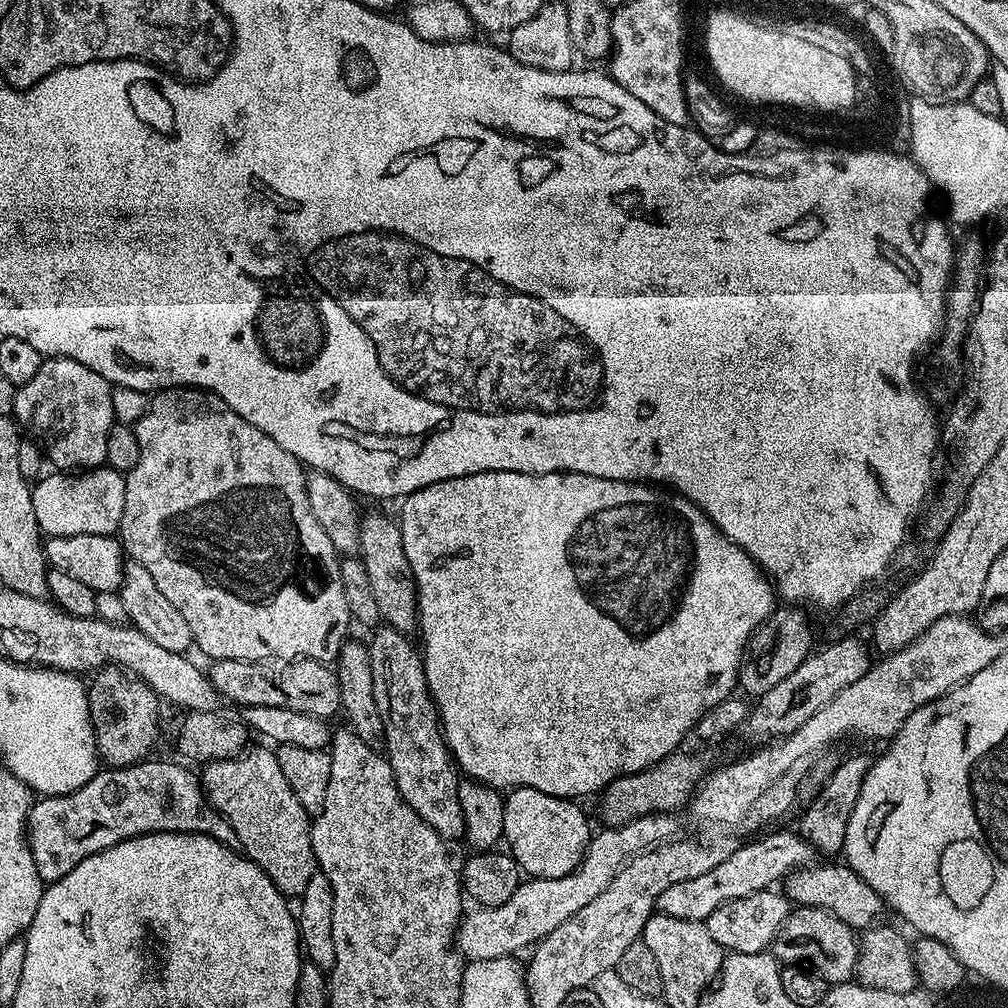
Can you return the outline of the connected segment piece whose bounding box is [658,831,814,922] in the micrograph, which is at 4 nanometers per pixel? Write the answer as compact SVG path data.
M772 832L761 840L752 840L732 853L729 851L724 860L714 866L714 870L706 870L706 874L698 874L698 878L674 882L674 886L662 890L659 911L670 918L704 922L710 914L714 914L714 910L718 910L718 906L722 906L722 902L744 898L779 885L789 873L797 868L807 868L814 860L813 847L801 835L792 832Z

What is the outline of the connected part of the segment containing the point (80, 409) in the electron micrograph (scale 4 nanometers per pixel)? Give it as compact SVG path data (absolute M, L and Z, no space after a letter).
M65 356L45 359L42 366L38 366L38 374L34 374L34 378L30 378L30 382L19 385L14 398L14 410L12 416L15 423L42 449L43 455L53 465L56 470L91 470L101 467L106 461L106 438L110 438L110 430L112 425L116 423L116 415L114 414L114 402L112 401L113 385L106 382L106 378L102 378L102 374L94 374L94 370L90 370L86 366L82 366L82 362L74 362Z

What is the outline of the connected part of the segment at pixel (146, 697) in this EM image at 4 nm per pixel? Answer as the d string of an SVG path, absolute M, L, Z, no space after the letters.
M105 666L91 680L86 691L99 759L103 763L105 760L108 768L128 768L149 759L153 755L152 743L156 740L156 723L162 707L155 690L119 666Z

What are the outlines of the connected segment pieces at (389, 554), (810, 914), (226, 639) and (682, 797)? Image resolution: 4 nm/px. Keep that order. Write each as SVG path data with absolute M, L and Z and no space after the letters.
M365 511L360 517L359 559L364 561L370 587L378 602L381 621L389 628L397 628L405 634L417 631L416 579L406 562L406 550L402 546L402 530L395 519L384 512Z
M796 906L789 911L786 922L782 922L778 934L772 940L770 951L781 965L805 964L831 986L847 984L855 977L860 946L854 929L846 922L834 918L834 914L821 908Z
M187 387L187 388L166 388L166 389L164 389L164 391L162 391L162 392L158 392L158 393L155 393L155 395L153 395L153 396L152 396L152 397L151 397L151 399L149 399L149 401L148 401L148 409L147 409L147 410L146 410L146 414L142 414L142 418L138 418L138 422L137 422L137 423L136 423L136 425L134 425L134 427L135 427L135 429L136 429L136 437L137 437L137 438L138 438L138 450L139 450L139 451L140 451L140 453L139 453L139 454L138 454L138 462L137 462L137 463L136 463L136 465L135 465L135 466L133 466L133 468L132 468L132 469L131 469L131 470L130 470L130 471L129 471L129 472L128 472L128 473L126 473L126 475L125 475L125 478L124 478L124 485L125 485L125 486L126 486L126 510L122 510L122 522L121 522L121 523L120 523L120 530L119 530L119 533L118 533L118 539L119 539L119 541L120 541L120 543L121 543L121 545L122 545L122 547L123 547L123 549L124 549L124 551L125 551L125 553L127 553L127 555L128 555L128 556L129 556L129 557L131 557L131 559L134 559L134 560L136 560L136 561L138 561L138 563L139 563L139 564L141 564L141 565L142 565L142 566L146 566L146 570L150 570L150 578L154 578L154 583L156 583L156 584L157 584L157 585L158 585L158 590L162 590L162 594L163 594L163 596L165 596L165 598L166 598L166 599L168 599L168 600L169 600L169 601L170 601L170 602L171 602L171 603L172 603L172 605L173 605L173 606L174 606L174 610L178 610L178 614L182 614L182 618L186 618L186 626L190 626L190 634L191 634L191 635L192 635L192 642L193 642L193 645L195 645L195 647L196 647L196 648L197 648L197 649L198 649L198 648L199 648L199 647L200 647L200 648L201 648L201 650L202 650L202 651L204 651L204 652L205 652L205 654L206 654L206 655L208 655L208 656L209 656L209 658L210 658L210 659L209 659L209 661L212 661L212 662L215 662L215 661L217 661L217 660L255 660L255 661L257 661L257 662L276 662L276 661L280 661L280 662L287 662L287 661L290 661L290 660L307 660L307 659L310 659L310 660L323 660L323 661L325 661L325 662L332 662L332 661L335 661L335 659L336 659L336 657L337 657L337 656L339 656L339 654L340 654L340 651L341 651L341 650L342 650L342 646L343 646L343 645L344 645L344 644L345 644L345 642L346 642L346 641L347 641L347 640L348 640L348 639L349 639L349 636L348 636L348 624L349 624L349 625L350 625L350 617L349 617L349 614L348 614L348 607L347 607L347 606L346 606L346 593L345 593L345 592L344 592L344 591L343 591L343 590L342 590L342 574L341 574L341 573L340 573L340 561L341 561L341 557L340 557L340 556L339 556L339 555L338 555L338 554L337 554L337 552L336 552L336 551L335 551L335 550L334 550L334 542L330 542L330 538L326 538L326 530L322 530L322 526L318 526L318 518L314 518L314 514L313 514L313 513L312 513L312 511L311 511L311 510L310 510L310 498L309 498L309 497L308 497L308 491L307 491L307 490L306 490L306 482L307 482L307 481L308 481L308 478L307 478L307 475L306 475L306 468L305 468L305 465L303 465L303 464L301 464L301 463L300 463L300 460L299 460L299 459L298 459L298 458L294 458L294 454L290 454L290 450L282 450L282 446L278 446L278 442L274 442L274 438L270 438L270 434L262 434L262 430L258 430L258 426L250 426L250 422L246 422L246 418L242 418L242 417L241 417L241 416L239 416L239 414L237 414L237 412L235 412L235 411L234 411L234 410L230 410L230 406L226 406L226 402L222 402L222 398L218 398L218 397L217 397L217 396L215 396L215 395L214 395L214 393L212 393L212 392L208 392L208 391L206 391L206 389L204 389L204 388L190 388L190 387Z
M677 750L646 770L612 780L598 796L603 823L609 828L617 828L643 816L672 814L677 811L675 808L683 804L685 807L696 795L710 765L702 757L684 751Z

